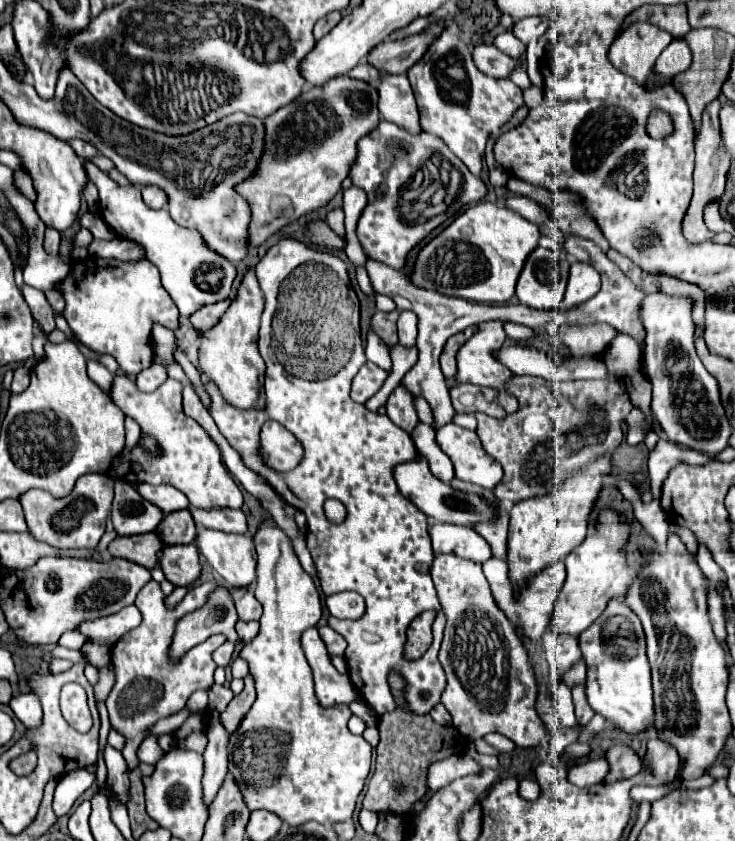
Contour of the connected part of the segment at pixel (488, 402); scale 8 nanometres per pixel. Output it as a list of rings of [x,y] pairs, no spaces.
[[[456,384],[450,388],[450,398],[458,414],[460,412],[466,412],[466,414],[484,412],[494,418],[506,416],[504,408],[496,404],[496,392],[492,392],[492,388],[480,388],[474,384]]]

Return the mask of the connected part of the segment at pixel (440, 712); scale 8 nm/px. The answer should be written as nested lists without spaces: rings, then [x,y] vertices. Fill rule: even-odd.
[[[436,704],[436,706],[430,710],[430,716],[442,726],[451,725],[451,716],[442,704]]]

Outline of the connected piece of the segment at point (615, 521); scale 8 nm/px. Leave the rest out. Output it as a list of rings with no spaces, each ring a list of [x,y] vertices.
[[[602,510],[596,526],[596,534],[588,536],[576,550],[564,558],[566,564],[566,584],[556,600],[554,620],[550,628],[560,634],[574,634],[578,636],[582,630],[586,630],[608,606],[608,600],[612,598],[624,598],[632,576],[626,568],[626,552],[624,544],[628,540],[630,526],[622,522],[622,518],[612,510]]]

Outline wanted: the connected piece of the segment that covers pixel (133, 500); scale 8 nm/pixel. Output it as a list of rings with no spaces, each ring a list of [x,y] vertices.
[[[124,480],[116,482],[116,494],[110,510],[110,520],[116,534],[134,536],[154,532],[162,518],[162,510],[144,500],[134,486]]]

